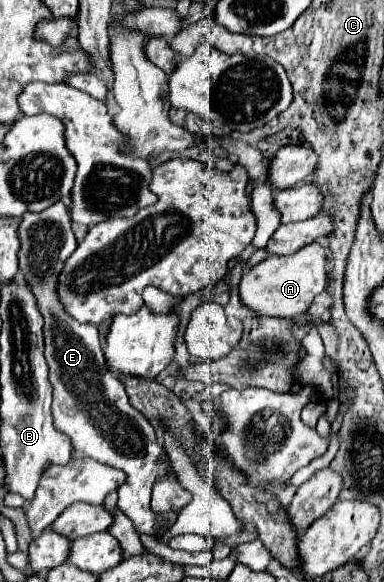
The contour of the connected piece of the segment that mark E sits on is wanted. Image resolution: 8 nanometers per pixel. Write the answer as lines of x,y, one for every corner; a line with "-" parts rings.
63,202
35,214
23,214
19,228
21,250
19,250
19,270
27,278
39,310
45,318
45,358
49,364
49,382
53,386
53,422
55,428
67,434
73,442
73,450
81,452
97,462
119,468
127,474
123,486
119,486
117,508
133,522
135,532
159,538
177,520
175,514
155,514
149,506
151,488
155,478
167,470
163,466
163,446
159,444
157,432
147,422
139,410
135,410
125,394
123,384
111,370
107,370
107,360
103,358
99,346
97,326
75,322
61,306
55,284
63,268
63,262
77,248
77,240
71,230
71,216

